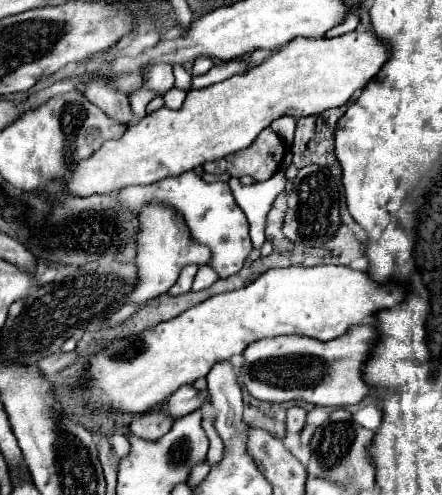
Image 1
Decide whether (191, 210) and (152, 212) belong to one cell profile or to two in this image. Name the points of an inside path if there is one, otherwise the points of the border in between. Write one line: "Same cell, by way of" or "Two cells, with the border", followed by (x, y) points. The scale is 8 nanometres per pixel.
Two cells, with the border (138, 214), (141, 213), (141, 209), (149, 201), (156, 201), (171, 206), (184, 217), (192, 233), (192, 238), (197, 243), (208, 246)

